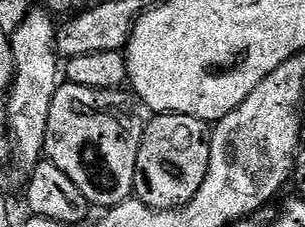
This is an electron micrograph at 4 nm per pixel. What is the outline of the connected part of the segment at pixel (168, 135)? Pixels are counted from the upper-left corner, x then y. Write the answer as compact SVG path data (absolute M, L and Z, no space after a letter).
M154 114L153 120L140 132L141 148L137 154L137 182L135 197L143 205L156 211L175 211L187 205L195 193L199 193L199 185L203 185L203 177L209 168L209 140L206 124L195 117L186 115Z

